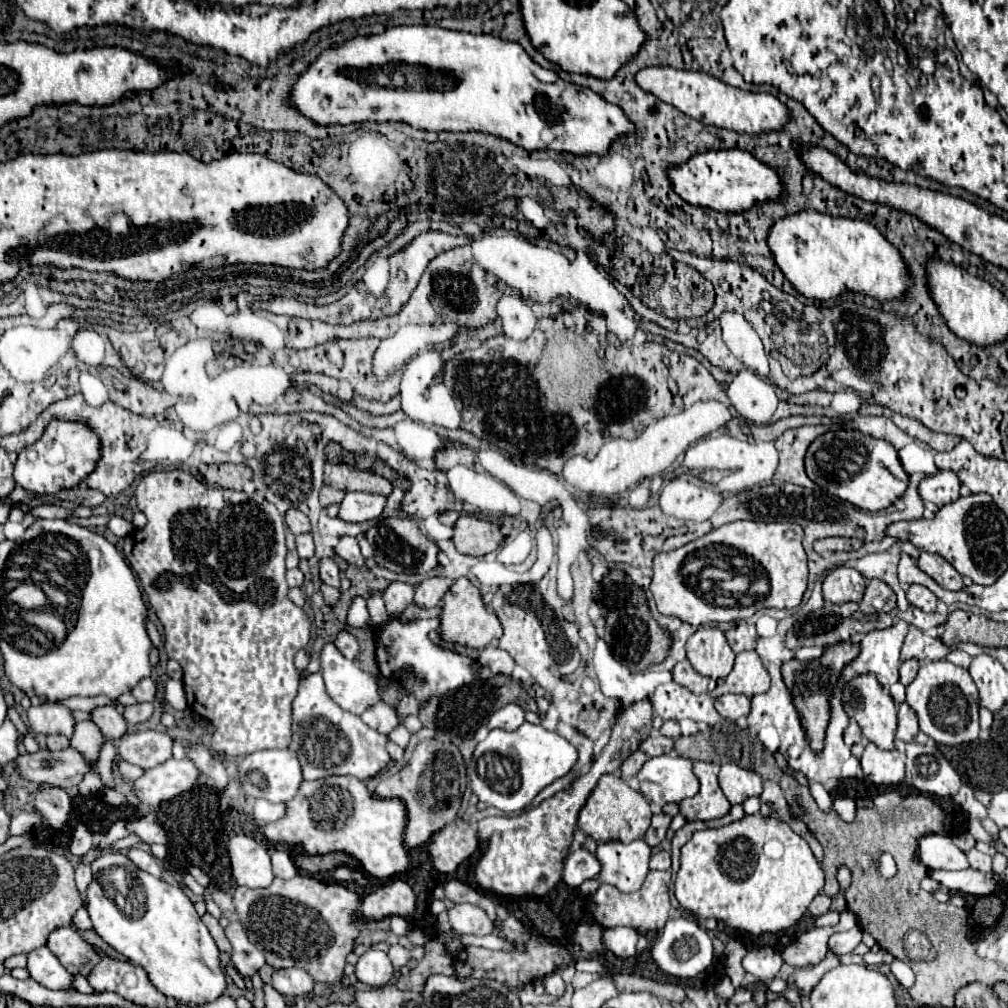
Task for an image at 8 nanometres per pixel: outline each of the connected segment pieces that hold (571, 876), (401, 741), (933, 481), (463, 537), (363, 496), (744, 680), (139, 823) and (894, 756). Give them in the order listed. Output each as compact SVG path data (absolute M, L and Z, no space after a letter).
M580 847L568 855L564 861L564 883L570 887L580 887L588 879L600 877L602 865L594 853Z
M398 725L398 727L388 735L388 739L394 741L396 745L400 745L400 747L408 747L408 743L410 743L410 733L408 733L402 725Z
M938 471L936 475L930 475L924 481L920 481L918 495L922 497L922 501L930 501L942 507L960 497L960 485L960 479L952 471Z
M462 515L454 525L452 541L460 553L482 557L498 549L504 541L504 535L500 533L500 527L490 521L476 519L472 515Z
M350 493L340 503L340 519L350 523L360 523L368 519L378 519L388 503L388 497L374 493Z
M756 651L738 653L734 669L724 681L724 691L754 697L758 693L768 691L768 687L770 687L770 675L762 665L758 653Z
M140 817L140 819L132 819L130 821L130 831L134 835L138 835L144 843L166 843L166 831L152 819Z
M868 743L862 755L862 771L876 785L894 785L904 779L906 755L898 749L884 751L874 743Z

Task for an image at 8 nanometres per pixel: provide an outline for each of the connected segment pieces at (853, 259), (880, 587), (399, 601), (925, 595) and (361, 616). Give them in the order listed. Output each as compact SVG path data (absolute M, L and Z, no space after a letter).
M810 209L778 219L768 231L768 247L792 287L812 299L834 299L842 291L860 291L880 301L900 297L910 287L910 275L894 245L862 219L832 217Z
M870 579L866 585L864 599L860 601L860 611L866 615L890 613L896 609L896 595L894 591L880 579Z
M390 583L388 589L384 591L386 599L386 609L390 615L400 615L412 601L414 601L414 585L410 583Z
M910 585L908 591L906 591L906 599L910 601L910 605L922 609L924 613L934 613L936 601L938 601L936 595L922 585Z
M358 595L358 597L352 599L350 611L348 611L348 623L352 627L366 629L368 627L368 621L370 621L370 615L368 615L368 607L366 607L366 599Z

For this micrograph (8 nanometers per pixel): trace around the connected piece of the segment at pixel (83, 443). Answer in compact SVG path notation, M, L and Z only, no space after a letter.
M52 419L44 429L42 437L18 453L18 461L14 465L14 479L18 485L38 495L72 489L80 485L90 473L94 473L102 457L100 449L102 443L96 431L86 423Z

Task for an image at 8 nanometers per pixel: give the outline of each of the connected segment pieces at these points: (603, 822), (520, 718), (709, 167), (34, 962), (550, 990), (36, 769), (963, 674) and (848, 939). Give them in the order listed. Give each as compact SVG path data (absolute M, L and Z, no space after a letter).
M602 775L578 815L578 825L586 835L590 835L596 841L620 839L622 843L630 843L634 839L644 837L644 833L650 827L650 817L652 809L644 795L634 791L616 775Z
M510 703L502 709L498 709L490 719L488 719L488 729L504 729L504 731L516 731L524 723L524 709L518 705Z
M740 149L698 153L690 157L686 163L670 167L666 171L666 177L672 185L672 191L680 195L686 203L714 211L746 211L756 203L778 199L782 193L778 173L754 159L748 151Z
M46 945L28 953L28 971L30 977L46 989L54 991L74 989L74 975L64 969L64 965L50 953Z
M552 973L544 979L544 989L548 995L554 995L554 997L560 997L564 993L564 981L560 977L560 973Z
M74 747L62 751L38 751L34 755L18 755L16 759L18 773L36 783L46 783L52 787L78 787L86 773L96 769L80 751Z
M932 661L920 667L916 679L906 687L906 703L916 711L918 719L920 719L920 729L936 739L942 745L960 745L960 743L968 743L978 739L978 689L970 677L970 673L962 667L956 667L948 661Z
M854 927L846 933L834 933L828 941L828 947L836 955L846 955L846 953L852 953L860 941L862 941L862 931L858 927Z

